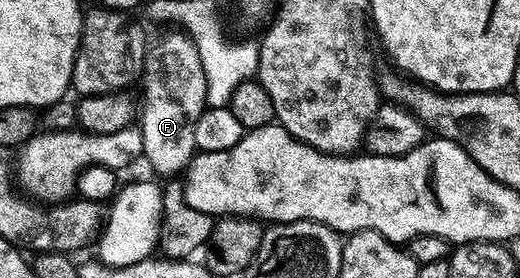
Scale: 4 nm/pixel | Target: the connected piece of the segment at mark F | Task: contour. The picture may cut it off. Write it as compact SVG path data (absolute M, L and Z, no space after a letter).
M170 31L158 46L151 48L146 54L144 72L140 78L140 85L146 88L146 102L140 105L140 128L142 131L142 157L156 172L157 176L170 177L173 173L181 174L194 160L196 143L196 119L206 108L206 80L204 67L200 63L198 48L194 40L182 31Z

